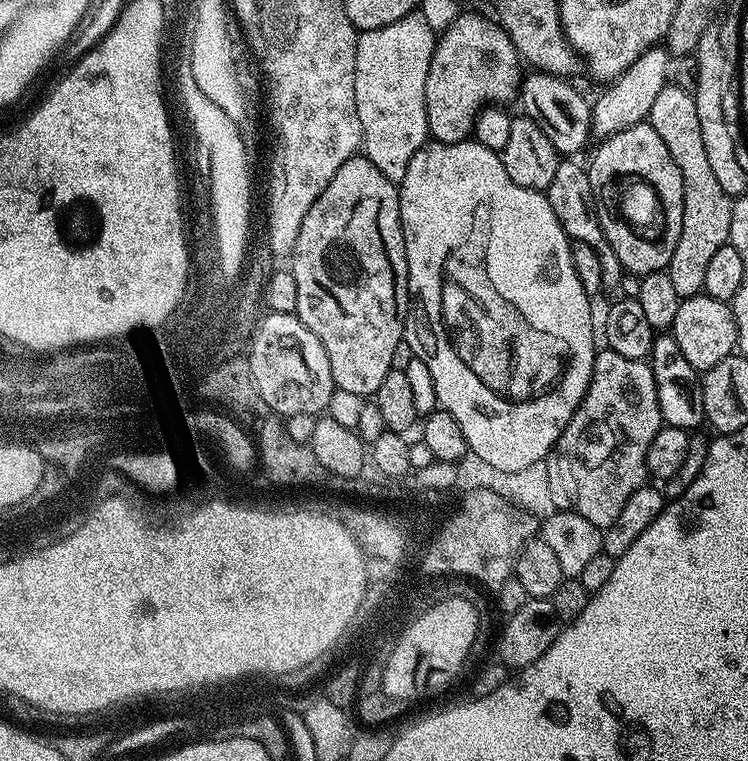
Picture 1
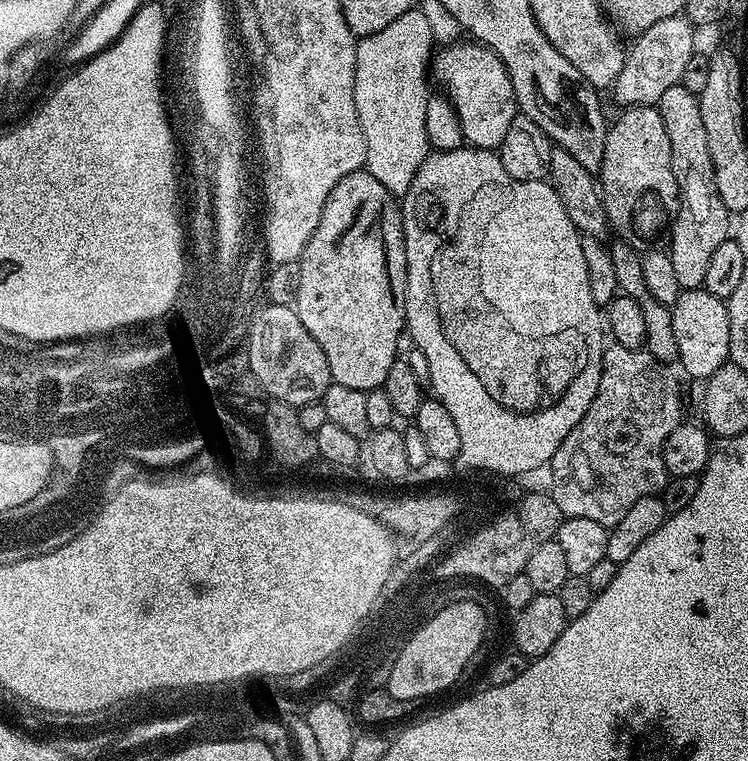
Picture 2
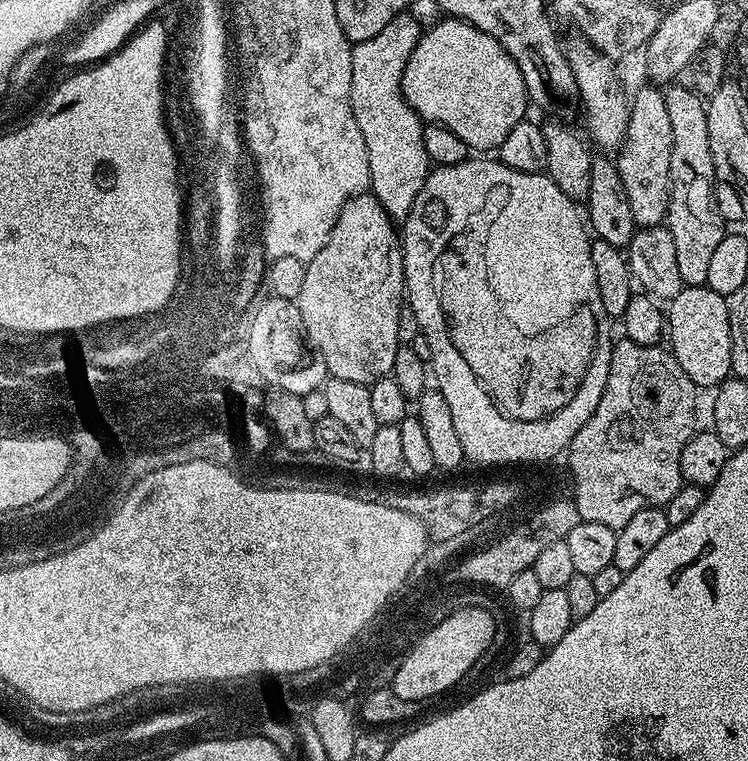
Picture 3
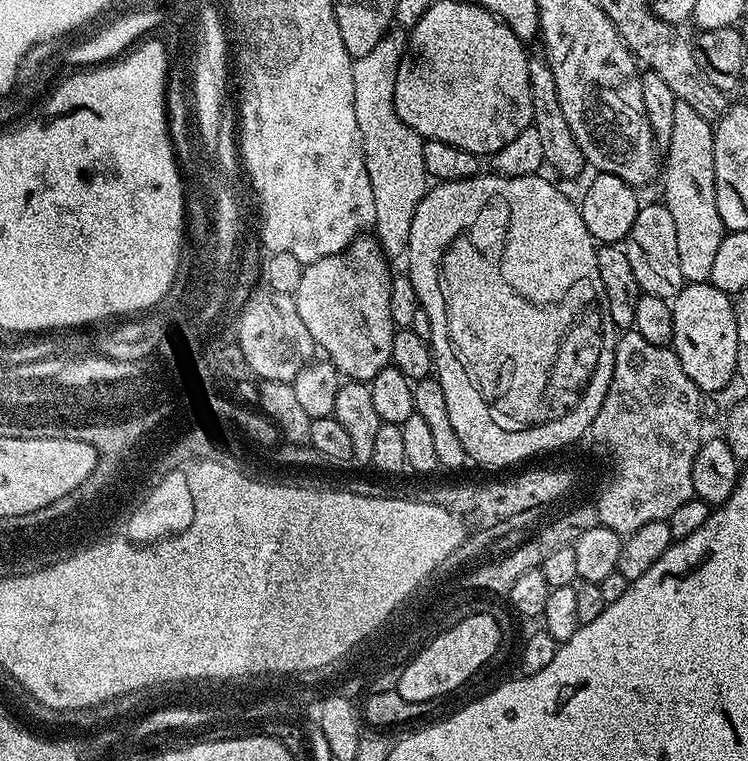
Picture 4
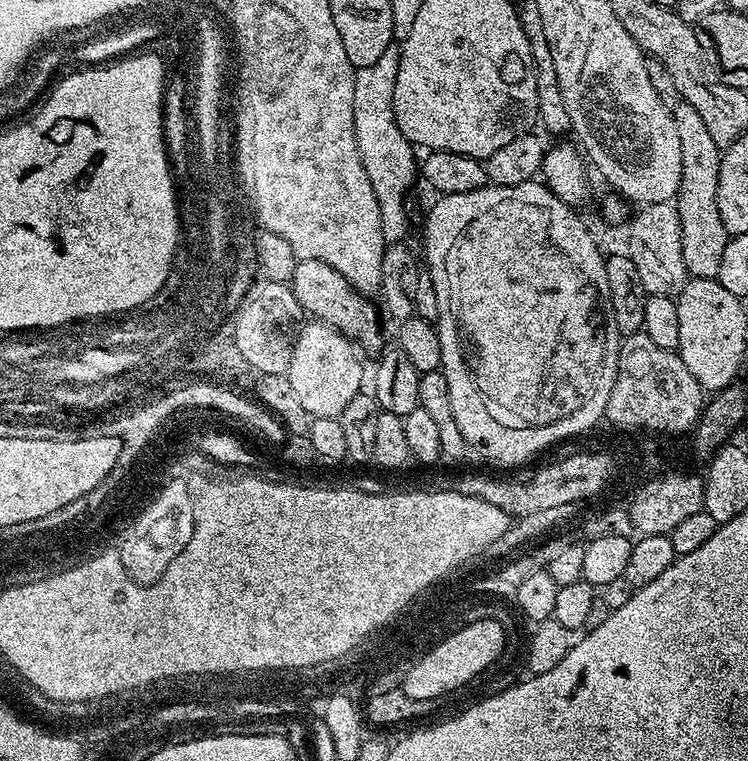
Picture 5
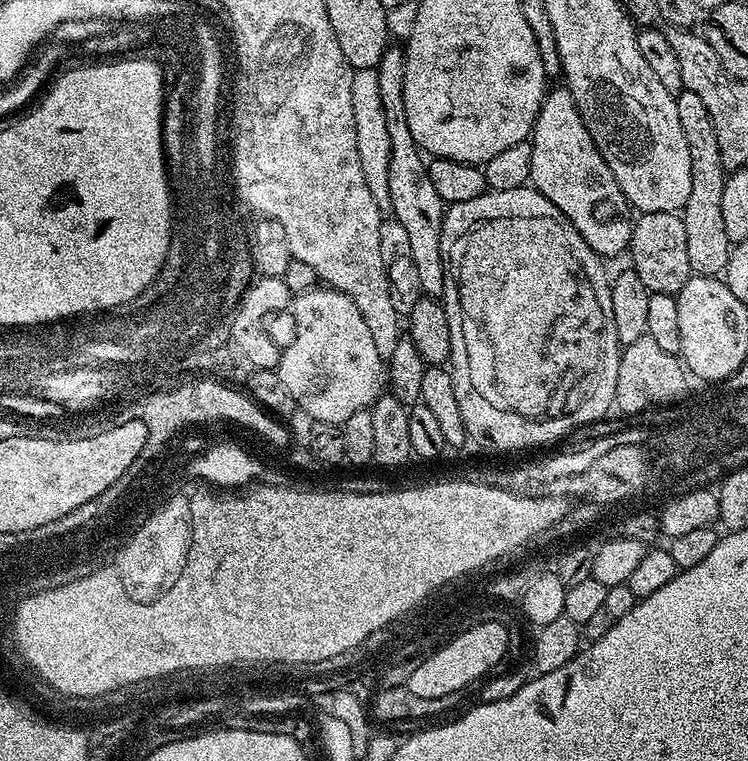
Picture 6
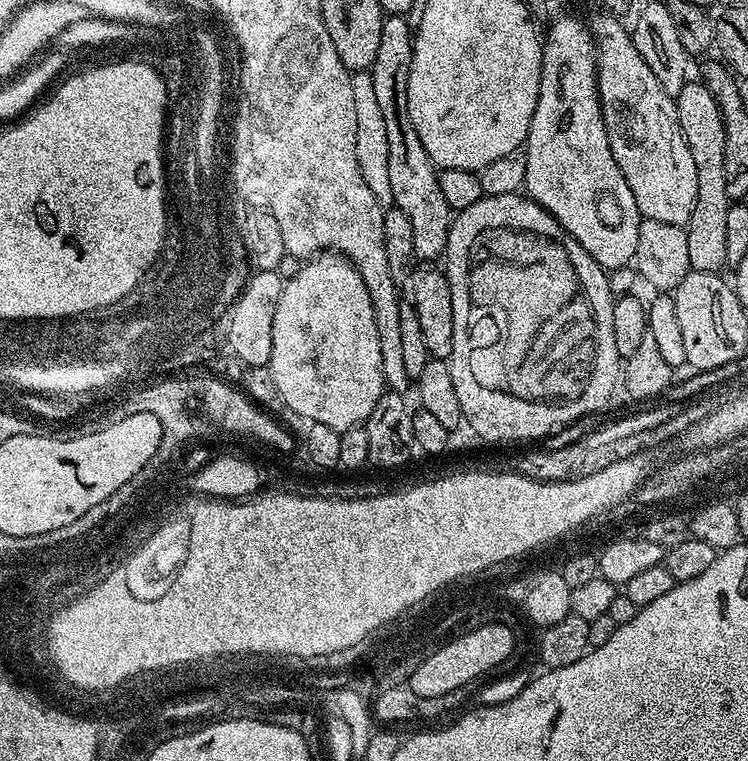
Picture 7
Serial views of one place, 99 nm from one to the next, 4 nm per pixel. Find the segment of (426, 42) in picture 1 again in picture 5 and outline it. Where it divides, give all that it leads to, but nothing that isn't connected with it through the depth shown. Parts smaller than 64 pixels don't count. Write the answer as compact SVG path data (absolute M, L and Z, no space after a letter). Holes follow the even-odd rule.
M390 47L370 66L356 69L354 78L354 134L358 154L362 158L362 167L366 169L366 178L370 178L370 186L374 186L374 198L378 198L382 234L388 246L405 239L403 236L408 232L408 191L418 180L417 153L402 130L398 130L394 118L394 82L398 82L399 61L399 47Z

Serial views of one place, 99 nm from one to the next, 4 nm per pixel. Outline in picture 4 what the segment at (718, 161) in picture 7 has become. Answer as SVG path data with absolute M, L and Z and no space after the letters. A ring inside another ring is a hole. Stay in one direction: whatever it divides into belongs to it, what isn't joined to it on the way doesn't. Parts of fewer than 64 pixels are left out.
M676 101L674 127L670 129L670 142L666 146L668 157L662 160L664 196L662 203L674 218L674 230L678 237L678 263L682 278L690 284L707 284L710 269L718 246L722 246L725 226L722 214L718 214L716 183L714 182L714 134L713 125L698 110Z

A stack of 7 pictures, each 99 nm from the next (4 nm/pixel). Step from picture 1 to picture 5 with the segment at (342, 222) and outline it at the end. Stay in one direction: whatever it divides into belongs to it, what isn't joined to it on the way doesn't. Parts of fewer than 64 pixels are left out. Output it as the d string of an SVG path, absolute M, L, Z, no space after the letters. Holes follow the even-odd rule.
M297 259L290 287L298 298L301 309L307 315L309 312L313 321L329 324L361 349L381 347L380 316L376 313L375 306L368 301L371 299L354 286L350 286L350 282L346 282L346 278L342 278L342 274L334 270L334 266L326 266L326 262L317 260Z

